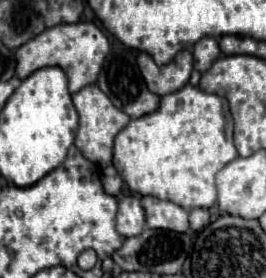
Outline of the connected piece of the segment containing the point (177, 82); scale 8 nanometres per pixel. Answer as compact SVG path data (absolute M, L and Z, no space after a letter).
M179 51L177 57L163 67L157 67L147 53L139 53L139 71L143 73L147 87L155 95L167 95L185 87L191 69L193 69L193 55L189 51Z

